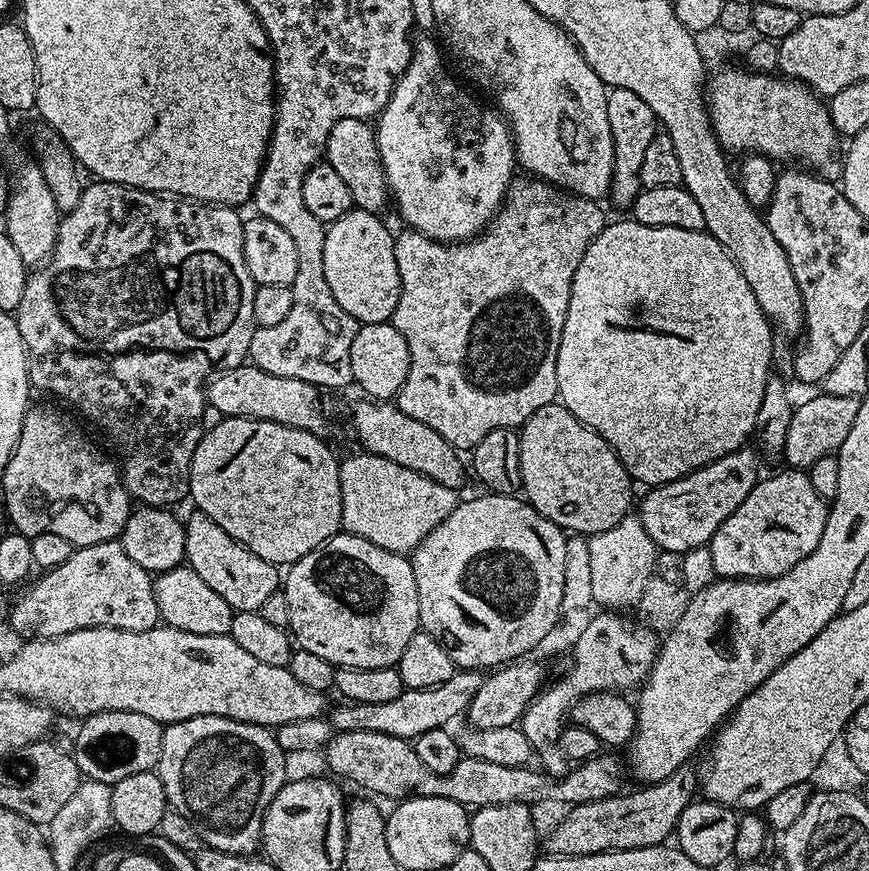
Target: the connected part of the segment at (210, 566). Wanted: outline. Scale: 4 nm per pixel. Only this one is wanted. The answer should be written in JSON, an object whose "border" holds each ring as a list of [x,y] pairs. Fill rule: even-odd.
{"border":[[[192,510],[188,520],[186,516],[183,525],[187,567],[192,568],[194,574],[198,574],[198,578],[202,578],[202,582],[206,582],[206,586],[210,586],[210,590],[215,590],[221,598],[226,598],[233,613],[259,612],[262,602],[266,602],[266,598],[270,598],[270,594],[274,594],[281,587],[282,572],[277,565],[266,562],[266,558],[258,558],[258,554],[254,554],[254,550],[242,546],[242,542],[238,542],[233,536],[226,534],[226,530],[222,530],[222,526],[218,526],[218,522],[211,520],[205,512]]]}

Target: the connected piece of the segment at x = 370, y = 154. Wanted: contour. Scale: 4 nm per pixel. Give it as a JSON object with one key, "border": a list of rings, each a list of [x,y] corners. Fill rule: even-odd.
{"border":[[[347,116],[338,122],[334,122],[334,130],[330,130],[330,138],[328,139],[326,162],[330,166],[334,166],[334,171],[342,177],[342,182],[346,182],[346,186],[350,190],[350,198],[355,207],[377,214],[383,213],[382,210],[387,204],[389,207],[390,193],[384,174],[384,167],[382,166],[382,160],[378,154],[376,130],[367,119],[359,116]]]}

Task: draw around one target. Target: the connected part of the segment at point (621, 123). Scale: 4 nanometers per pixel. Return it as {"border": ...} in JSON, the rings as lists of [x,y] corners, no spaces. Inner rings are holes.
{"border":[[[613,88],[607,94],[608,132],[612,135],[612,200],[618,207],[628,210],[640,193],[642,157],[646,146],[650,146],[650,138],[656,136],[658,121],[650,106],[646,106],[634,90]]]}

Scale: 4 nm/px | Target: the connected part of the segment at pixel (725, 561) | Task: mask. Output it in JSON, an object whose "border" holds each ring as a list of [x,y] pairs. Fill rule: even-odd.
{"border":[[[791,466],[785,469],[785,472],[776,472],[773,476],[765,475],[757,479],[750,494],[746,494],[742,506],[738,506],[738,510],[734,510],[734,514],[726,518],[712,535],[707,547],[710,550],[710,558],[714,558],[717,577],[725,580],[769,580],[781,576],[786,574],[786,570],[798,566],[798,562],[802,562],[802,558],[806,558],[810,550],[814,550],[814,546],[822,542],[822,530],[826,530],[829,505],[824,497],[818,494],[818,490],[810,486],[807,471]]]}

